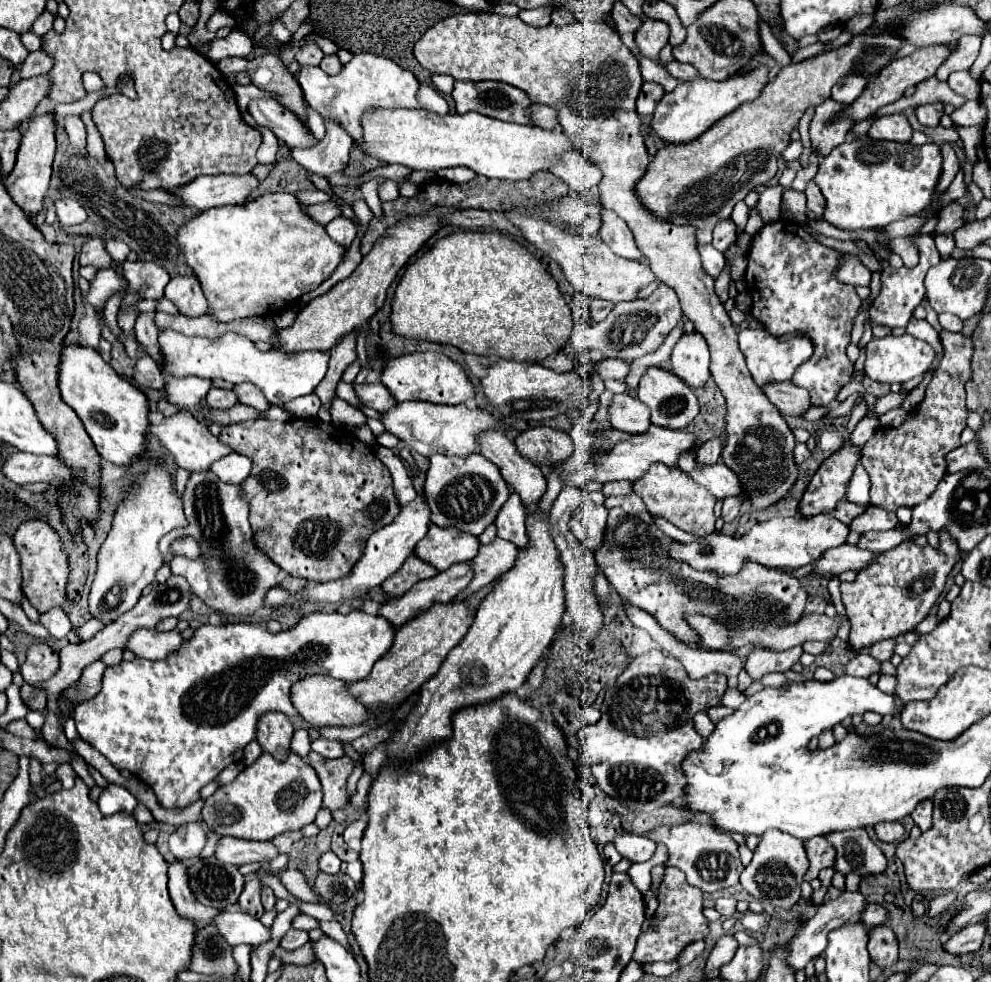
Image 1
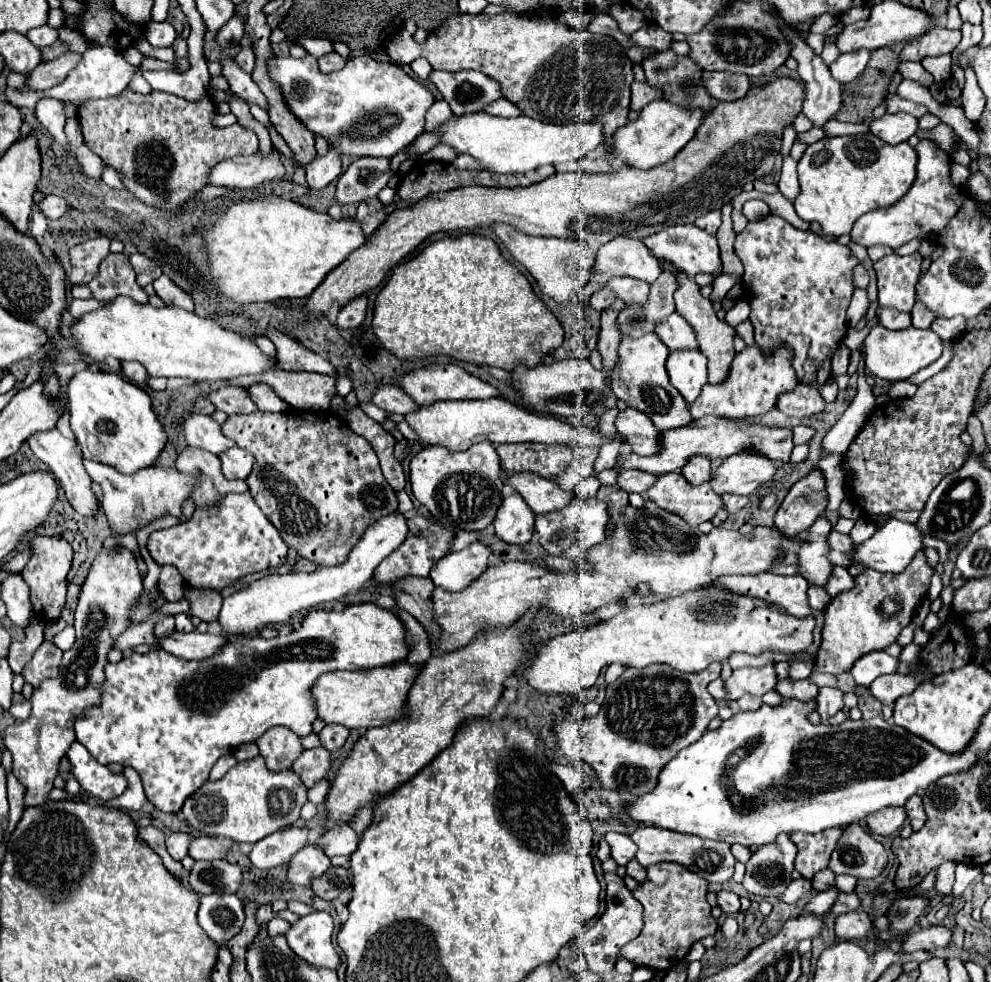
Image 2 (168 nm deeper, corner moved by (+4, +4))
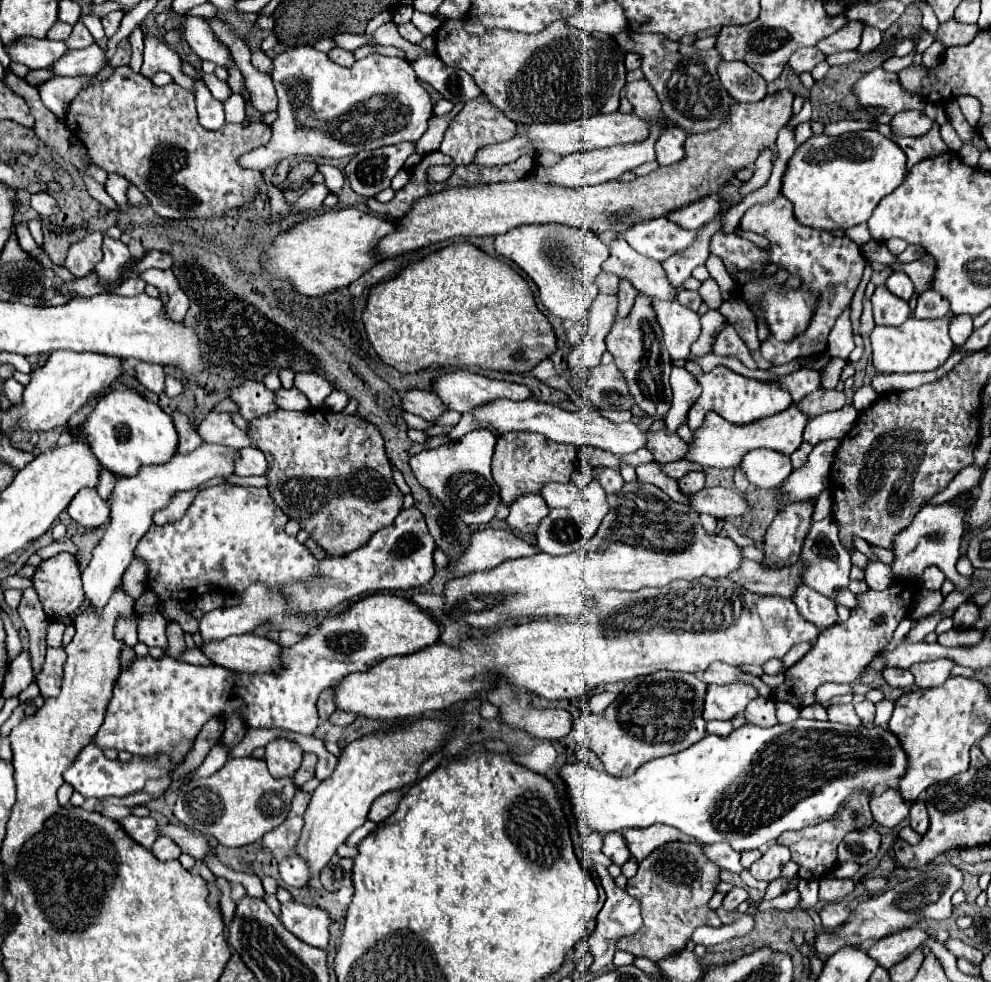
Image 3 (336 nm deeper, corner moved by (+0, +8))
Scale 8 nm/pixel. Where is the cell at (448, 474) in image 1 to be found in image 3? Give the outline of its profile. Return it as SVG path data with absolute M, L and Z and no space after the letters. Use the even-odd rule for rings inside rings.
M473 430L455 444L445 444L435 450L423 450L415 454L409 464L415 478L431 494L435 494L449 512L455 512L465 524L487 524L495 518L495 510L501 504L499 486L491 476L491 456L497 436L489 430Z

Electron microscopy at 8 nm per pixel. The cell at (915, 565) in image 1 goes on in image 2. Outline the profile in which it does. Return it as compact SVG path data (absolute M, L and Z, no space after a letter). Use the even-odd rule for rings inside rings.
M919 550L901 574L861 572L855 576L855 586L837 594L825 608L823 642L819 646L813 672L845 672L859 656L873 650L885 650L893 644L899 632L913 620L915 606L927 596L933 574L935 568L929 566L923 550Z

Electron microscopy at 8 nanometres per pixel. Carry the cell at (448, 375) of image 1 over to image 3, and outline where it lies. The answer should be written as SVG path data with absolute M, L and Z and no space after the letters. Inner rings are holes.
M449 372L435 380L435 394L447 404L449 410L457 410L461 414L471 412L473 408L485 406L491 400L527 400L531 398L531 390L513 382L497 382L471 372Z

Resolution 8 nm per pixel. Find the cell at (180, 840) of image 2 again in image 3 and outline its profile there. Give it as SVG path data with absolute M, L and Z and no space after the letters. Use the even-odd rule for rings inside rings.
M165 836L159 838L159 840L155 840L151 852L153 852L153 856L155 856L157 860L163 860L163 862L167 862L167 860L177 860L177 858L181 856L179 846L177 846L173 840L167 840Z

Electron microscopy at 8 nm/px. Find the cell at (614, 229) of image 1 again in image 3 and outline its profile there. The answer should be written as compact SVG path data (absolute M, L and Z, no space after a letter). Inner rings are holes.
M621 238L613 240L609 248L611 248L611 256L603 264L605 272L613 272L619 278L627 278L639 292L655 300L675 300L677 298L677 290L671 286L669 278L665 276L661 262L635 252Z

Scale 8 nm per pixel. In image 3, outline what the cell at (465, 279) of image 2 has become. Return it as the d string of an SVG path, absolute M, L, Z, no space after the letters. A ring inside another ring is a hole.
M451 244L445 246L439 252L433 252L429 256L425 256L423 260L407 266L405 270L399 272L399 276L379 282L369 290L369 298L367 298L367 306L363 308L363 326L367 332L367 338L371 342L371 346L375 348L377 356L391 368L399 370L401 374L411 374L411 372L419 372L431 366L443 366L443 368L481 368L481 370L489 370L489 372L529 372L531 368L535 368L541 360L549 358L555 352L555 334L553 328L549 324L549 320L537 310L533 294L529 290L529 284L507 264L503 264L499 258L487 256L485 252L481 252L479 248L475 248L473 244Z

